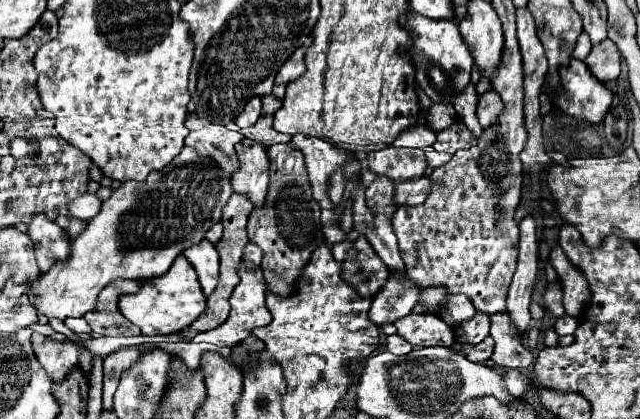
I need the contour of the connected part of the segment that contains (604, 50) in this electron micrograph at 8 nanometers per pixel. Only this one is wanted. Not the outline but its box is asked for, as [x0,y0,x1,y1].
[584,39,620,83]

